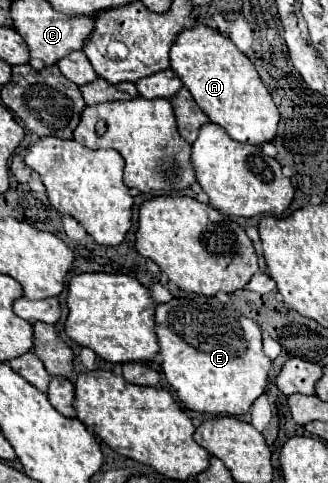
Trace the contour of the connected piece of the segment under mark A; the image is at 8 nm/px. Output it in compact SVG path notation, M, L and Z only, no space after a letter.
M199 23L177 37L171 51L171 69L191 91L193 99L205 111L209 121L221 125L229 137L257 147L275 139L279 111L255 65L233 45L231 39L223 37L209 25Z

